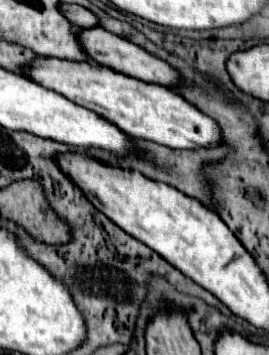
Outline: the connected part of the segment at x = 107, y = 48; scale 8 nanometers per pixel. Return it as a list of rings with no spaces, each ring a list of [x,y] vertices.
[[[93,26],[89,30],[77,30],[77,38],[81,42],[81,48],[85,50],[85,56],[95,60],[97,64],[109,66],[109,68],[113,68],[117,72],[123,72],[127,76],[133,76],[133,78],[139,78],[139,80],[145,80],[145,82],[155,82],[155,84],[161,84],[161,86],[167,86],[167,88],[173,88],[175,82],[181,80],[179,72],[173,70],[167,62],[151,56],[149,52],[139,48],[137,44],[103,30],[101,26]]]

